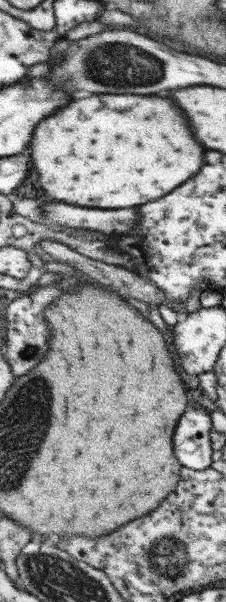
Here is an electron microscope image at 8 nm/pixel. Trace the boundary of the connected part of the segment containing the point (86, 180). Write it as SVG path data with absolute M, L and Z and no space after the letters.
M95 95L71 101L39 125L31 149L41 185L51 200L101 209L137 207L161 199L195 178L207 162L205 147L195 139L187 117L171 99L155 95Z

